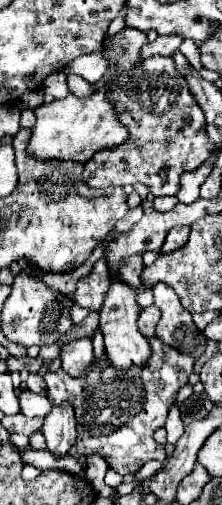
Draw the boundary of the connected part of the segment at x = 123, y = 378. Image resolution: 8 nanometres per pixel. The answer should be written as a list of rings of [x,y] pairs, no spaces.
[[[151,336],[151,362],[147,366],[135,366],[135,370],[125,370],[119,374],[107,356],[93,360],[87,374],[71,378],[63,368],[57,372],[45,372],[47,398],[53,406],[69,402],[75,410],[77,420],[77,446],[75,454],[83,462],[87,456],[101,456],[105,464],[125,474],[135,474],[149,460],[165,460],[165,448],[155,442],[153,432],[165,426],[167,412],[175,402],[179,388],[187,384],[189,374],[193,372],[193,358],[179,354],[171,346],[159,342]]]

